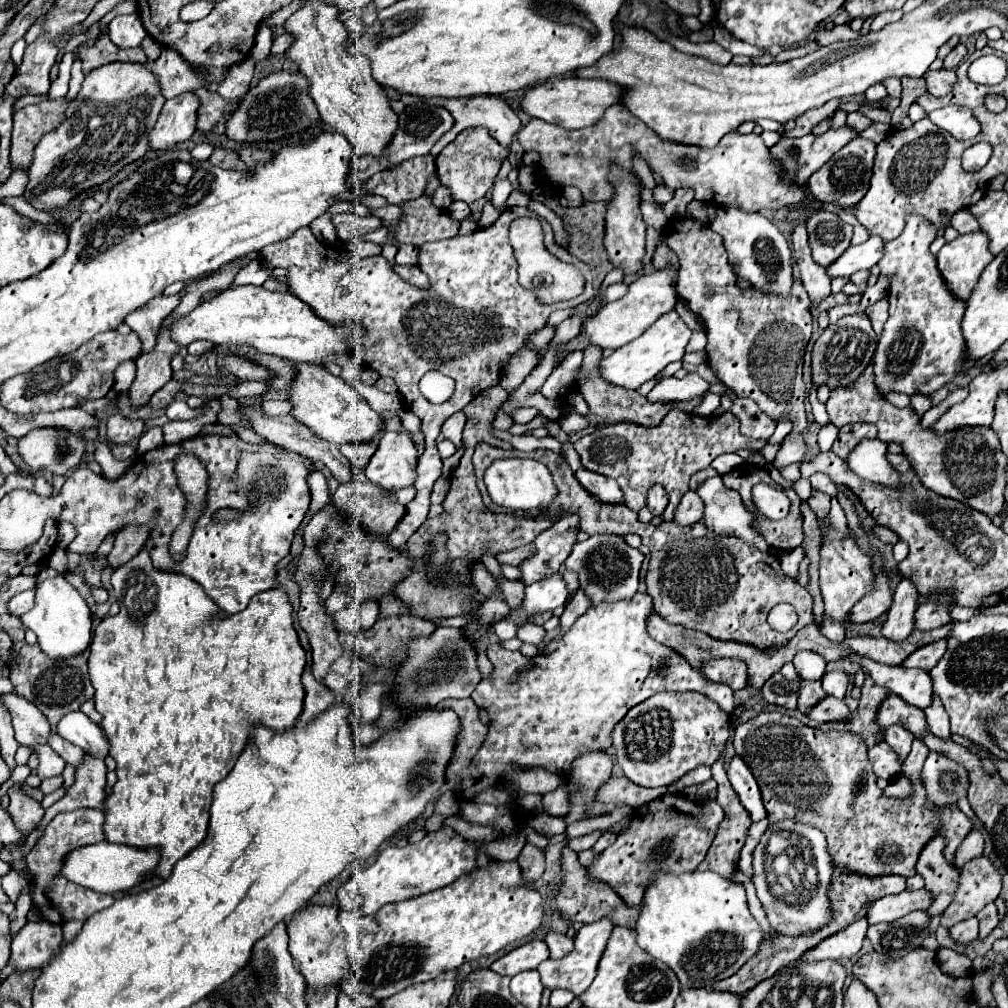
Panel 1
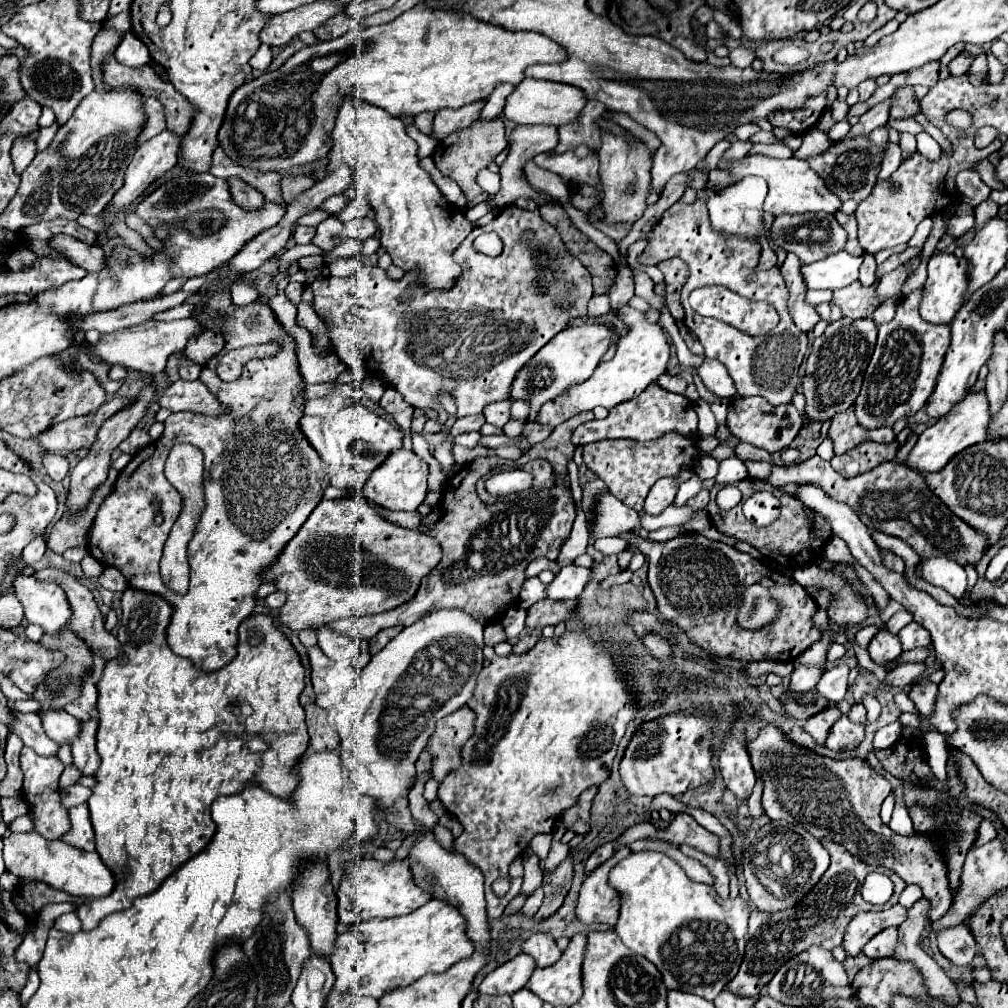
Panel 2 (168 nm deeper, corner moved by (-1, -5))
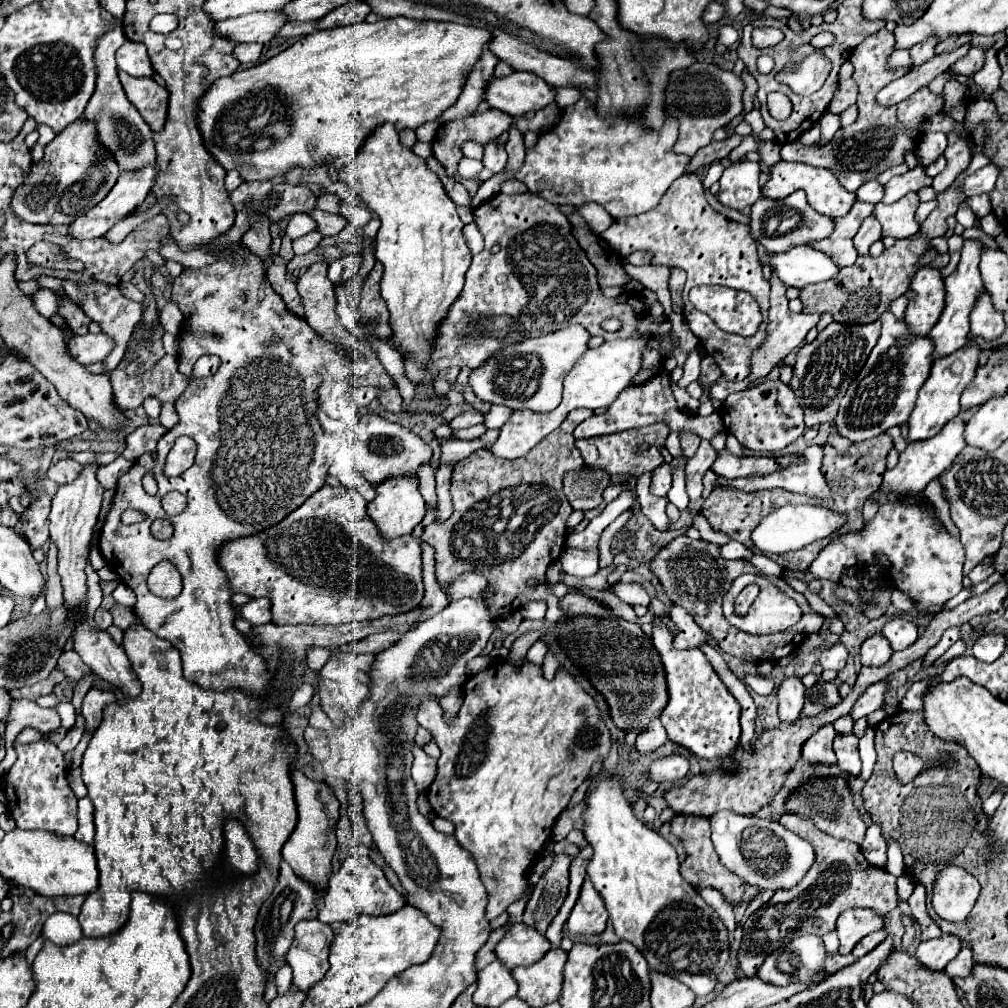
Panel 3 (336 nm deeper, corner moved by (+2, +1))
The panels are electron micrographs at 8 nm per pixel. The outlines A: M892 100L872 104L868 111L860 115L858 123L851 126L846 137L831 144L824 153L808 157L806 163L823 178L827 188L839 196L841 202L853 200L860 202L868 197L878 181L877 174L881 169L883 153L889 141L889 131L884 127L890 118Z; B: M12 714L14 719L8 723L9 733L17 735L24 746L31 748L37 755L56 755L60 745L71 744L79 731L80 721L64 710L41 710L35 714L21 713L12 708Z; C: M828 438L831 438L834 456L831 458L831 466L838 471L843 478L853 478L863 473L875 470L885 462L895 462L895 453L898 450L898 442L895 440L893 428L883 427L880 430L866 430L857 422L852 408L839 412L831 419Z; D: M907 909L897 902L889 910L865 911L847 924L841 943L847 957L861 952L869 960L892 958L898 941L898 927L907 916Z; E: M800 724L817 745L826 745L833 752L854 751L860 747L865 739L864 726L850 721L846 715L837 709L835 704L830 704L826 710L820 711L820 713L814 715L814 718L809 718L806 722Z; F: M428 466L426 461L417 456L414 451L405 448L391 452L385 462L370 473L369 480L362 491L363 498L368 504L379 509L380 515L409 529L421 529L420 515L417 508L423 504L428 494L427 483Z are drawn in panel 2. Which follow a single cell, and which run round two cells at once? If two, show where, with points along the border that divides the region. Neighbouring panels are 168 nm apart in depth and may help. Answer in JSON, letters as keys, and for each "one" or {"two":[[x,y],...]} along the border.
{"A":{"two":[[883,126],[877,126],[865,135],[847,136]]},"B":{"two":[[38,713],[43,732],[60,744]]},"C":{"two":[[894,440],[892,439],[888,442],[864,440],[846,453],[834,456]]},"D":{"two":[[897,927],[883,928],[861,949],[862,951]]},"E":{"two":[[842,714],[830,727],[825,739],[826,744]]},"F":{"two":[[379,509],[387,509],[393,512],[415,512]]}}

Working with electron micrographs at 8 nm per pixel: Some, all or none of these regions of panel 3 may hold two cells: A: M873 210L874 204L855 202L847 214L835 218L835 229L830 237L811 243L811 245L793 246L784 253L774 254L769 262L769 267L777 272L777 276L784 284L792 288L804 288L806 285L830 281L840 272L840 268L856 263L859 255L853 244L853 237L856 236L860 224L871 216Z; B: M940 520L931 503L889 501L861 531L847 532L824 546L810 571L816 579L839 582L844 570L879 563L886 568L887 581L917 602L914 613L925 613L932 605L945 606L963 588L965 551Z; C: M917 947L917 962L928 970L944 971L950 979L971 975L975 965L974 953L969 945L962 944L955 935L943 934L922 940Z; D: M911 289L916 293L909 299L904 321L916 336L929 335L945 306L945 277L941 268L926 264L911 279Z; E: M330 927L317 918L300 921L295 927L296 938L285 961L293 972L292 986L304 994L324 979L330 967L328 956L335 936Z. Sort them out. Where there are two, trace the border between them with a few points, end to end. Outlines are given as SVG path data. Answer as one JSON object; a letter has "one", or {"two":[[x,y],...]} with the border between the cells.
{"A":{"two":[[810,245],[825,252],[841,267]]},"B":"one","C":{"two":[[963,944],[959,952],[945,966],[944,971]]},"D":"one","E":"one"}

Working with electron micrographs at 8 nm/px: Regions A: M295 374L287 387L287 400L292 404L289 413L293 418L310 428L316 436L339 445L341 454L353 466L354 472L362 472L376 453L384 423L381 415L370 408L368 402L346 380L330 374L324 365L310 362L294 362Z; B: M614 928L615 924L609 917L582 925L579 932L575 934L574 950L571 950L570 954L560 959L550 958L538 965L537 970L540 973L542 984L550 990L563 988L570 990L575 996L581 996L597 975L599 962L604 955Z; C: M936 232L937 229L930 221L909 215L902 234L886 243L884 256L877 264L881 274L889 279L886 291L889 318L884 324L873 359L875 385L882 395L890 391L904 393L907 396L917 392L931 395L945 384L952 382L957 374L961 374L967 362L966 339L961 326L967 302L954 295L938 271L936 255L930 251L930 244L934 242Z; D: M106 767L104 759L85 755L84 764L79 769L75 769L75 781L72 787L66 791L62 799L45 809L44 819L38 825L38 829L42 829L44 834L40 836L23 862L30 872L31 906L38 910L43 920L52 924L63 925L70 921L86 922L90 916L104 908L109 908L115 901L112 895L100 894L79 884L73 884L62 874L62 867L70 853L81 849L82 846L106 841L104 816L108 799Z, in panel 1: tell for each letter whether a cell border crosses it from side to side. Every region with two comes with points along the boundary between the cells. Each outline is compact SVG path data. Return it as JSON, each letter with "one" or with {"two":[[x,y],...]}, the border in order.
{"A":{"two":[[377,438],[360,442],[346,441],[339,445]]},"B":"one","C":"one","D":{"two":[[103,811],[89,807],[60,811],[44,829]]}}

